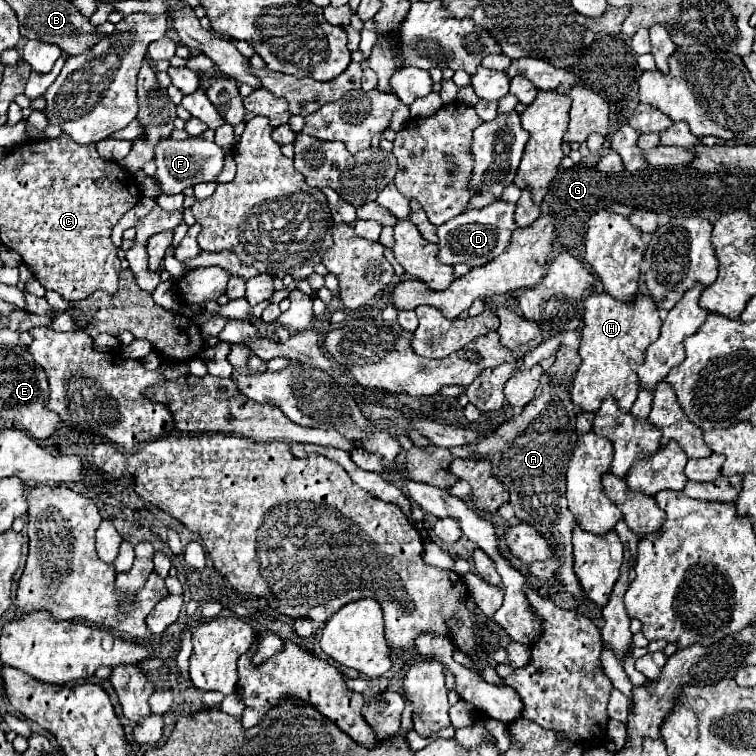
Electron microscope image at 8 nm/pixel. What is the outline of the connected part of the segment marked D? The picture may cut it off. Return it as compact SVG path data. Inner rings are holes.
M494 202L480 210L468 210L462 216L456 216L454 220L442 224L438 228L438 258L444 264L468 264L468 266L484 266L490 260L494 260L498 254L506 250L506 244L510 242L510 234L516 230L514 226L514 204L508 202Z

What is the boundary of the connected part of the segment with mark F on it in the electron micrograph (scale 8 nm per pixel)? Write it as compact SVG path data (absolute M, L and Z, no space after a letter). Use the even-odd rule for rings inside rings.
M164 138L156 144L154 162L158 168L154 178L160 184L160 194L172 196L172 194L186 190L188 186L196 186L200 182L216 180L220 170L222 170L222 164L224 164L224 152L214 142L208 142L202 138L188 138L182 142L176 142L172 138Z

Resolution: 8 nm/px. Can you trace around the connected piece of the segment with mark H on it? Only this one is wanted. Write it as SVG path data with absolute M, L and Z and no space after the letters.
M592 292L584 300L584 328L582 328L582 340L580 340L580 368L572 382L572 402L578 404L584 412L596 412L606 396L612 396L622 412L630 412L636 396L638 396L638 376L636 368L644 362L646 348L660 336L662 320L658 316L658 308L650 296L638 294L632 304L622 304L614 300L610 294L598 294Z

